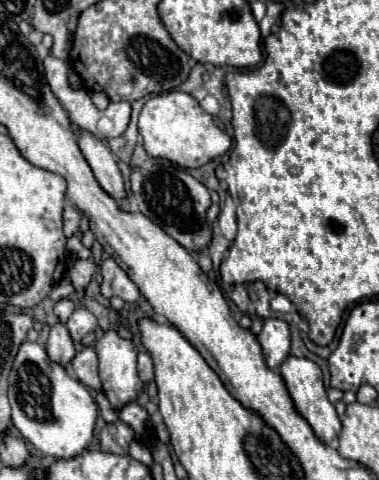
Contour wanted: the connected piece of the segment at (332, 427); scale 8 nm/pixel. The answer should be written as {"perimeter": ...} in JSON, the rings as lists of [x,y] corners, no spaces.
{"perimeter":[[[288,356],[284,360],[284,364],[280,366],[280,376],[284,378],[284,384],[288,388],[288,394],[294,402],[296,412],[310,424],[310,428],[314,430],[316,438],[322,444],[332,444],[338,438],[342,426],[340,426],[340,418],[336,414],[336,408],[326,398],[326,388],[324,388],[324,382],[322,382],[322,370],[308,358]]]}

